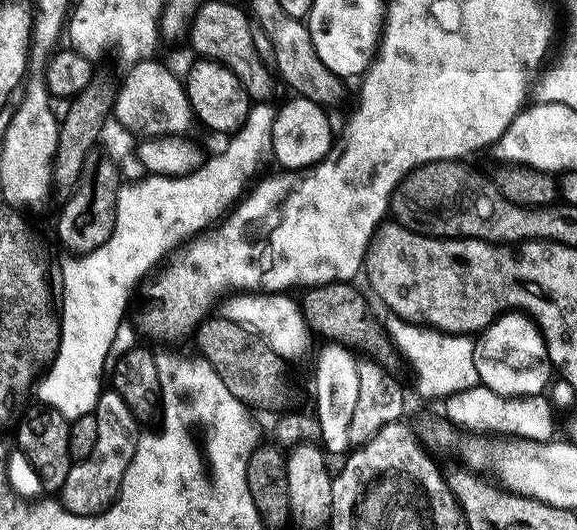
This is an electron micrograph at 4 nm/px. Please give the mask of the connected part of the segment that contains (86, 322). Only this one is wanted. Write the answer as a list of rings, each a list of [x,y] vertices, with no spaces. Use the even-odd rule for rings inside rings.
[[[269,103],[254,104],[245,124],[226,140],[229,142],[225,145],[225,153],[215,154],[210,161],[209,158],[202,160],[201,166],[194,173],[188,173],[186,177],[145,175],[142,176],[142,181],[133,181],[130,185],[129,182],[122,184],[117,193],[117,221],[107,243],[95,247],[90,253],[65,255],[62,259],[61,289],[59,285],[61,346],[57,348],[57,352],[61,355],[61,365],[69,365],[69,373],[73,373],[73,365],[77,365],[77,361],[89,361],[89,393],[73,393],[73,415],[70,422],[96,410],[97,401],[103,392],[101,376],[104,373],[106,376],[107,373],[105,360],[108,359],[109,352],[113,349],[113,340],[121,329],[121,320],[125,317],[125,308],[129,305],[133,288],[137,284],[140,286],[170,254],[180,249],[190,238],[204,233],[214,223],[220,222],[250,188],[251,182],[258,176],[257,168],[265,160],[270,160],[273,151],[273,124],[277,118],[277,109],[271,106]]]

